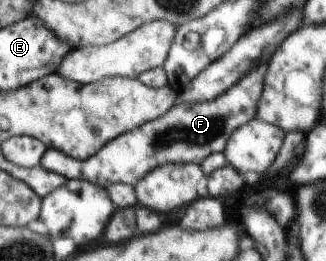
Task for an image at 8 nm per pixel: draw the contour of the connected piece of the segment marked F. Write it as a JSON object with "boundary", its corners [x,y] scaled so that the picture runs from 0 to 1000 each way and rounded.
{"boundary":[[[825,226],[807,234],[770,280],[745,287],[721,326],[653,387],[540,395],[512,433],[331,540],[291,594],[267,609],[224,609],[193,579],[147,571],[123,628],[144,655],[193,670],[212,693],[273,693],[319,720],[331,720],[344,701],[420,709],[457,655],[512,625],[613,632],[653,582],[684,590],[709,510],[785,448],[819,264]]]}

